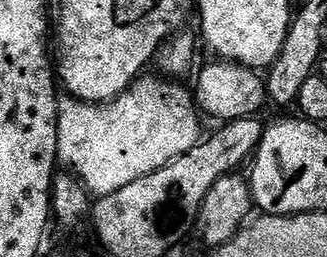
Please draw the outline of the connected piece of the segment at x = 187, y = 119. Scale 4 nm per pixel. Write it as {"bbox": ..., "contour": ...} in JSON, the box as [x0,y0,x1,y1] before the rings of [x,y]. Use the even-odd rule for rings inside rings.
{"bbox":[57,77,202,196],"contour":[[[169,77],[145,78],[138,78],[118,99],[108,103],[82,103],[65,97],[57,104],[58,160],[70,167],[66,168],[80,179],[90,196],[119,193],[131,181],[163,169],[202,138],[202,116],[194,92]]]}

